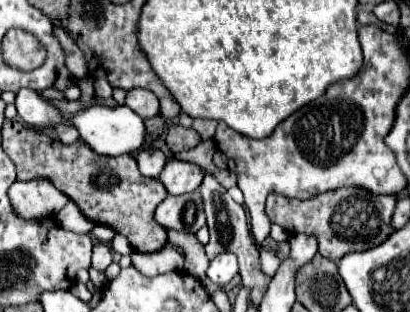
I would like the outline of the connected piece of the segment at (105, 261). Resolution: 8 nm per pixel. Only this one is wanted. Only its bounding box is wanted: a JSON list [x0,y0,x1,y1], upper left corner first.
[91,243,111,271]

